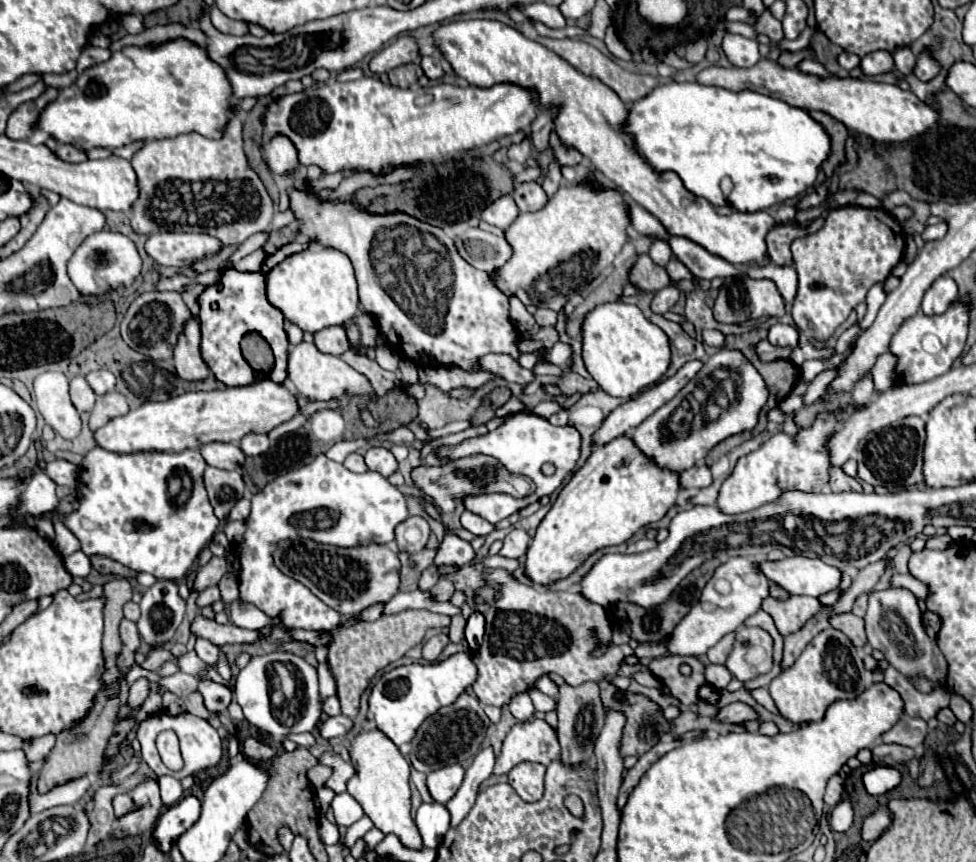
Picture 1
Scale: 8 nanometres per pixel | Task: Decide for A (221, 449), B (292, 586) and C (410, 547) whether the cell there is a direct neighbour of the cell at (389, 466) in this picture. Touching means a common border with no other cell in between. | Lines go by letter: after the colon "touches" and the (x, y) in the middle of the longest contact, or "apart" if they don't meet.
A: apart
B: touches (377, 472)
C: apart

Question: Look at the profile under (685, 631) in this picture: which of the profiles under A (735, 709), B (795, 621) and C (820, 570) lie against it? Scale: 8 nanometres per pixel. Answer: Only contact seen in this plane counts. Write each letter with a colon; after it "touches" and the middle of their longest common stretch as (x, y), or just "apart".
A: apart
B: touches (762, 601)
C: touches (762, 572)

